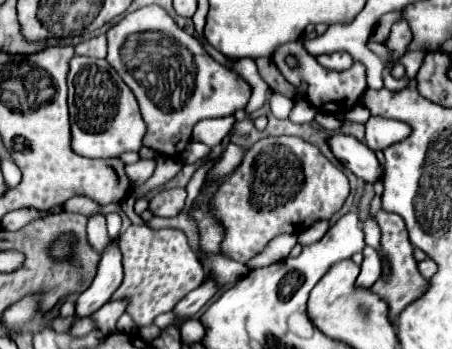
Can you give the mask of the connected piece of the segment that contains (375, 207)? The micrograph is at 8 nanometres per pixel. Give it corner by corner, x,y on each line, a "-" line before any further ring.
375,196
371,200
371,210
369,210
369,216
375,218
377,226
381,230
381,246
379,246
379,254
383,258
387,258
389,262
389,274
381,276
371,288
373,292
377,292
383,300
387,300
389,304
389,310
391,310
391,320
395,320
399,314
401,314
401,308
405,308
405,304
411,304
419,294
421,294
421,288
425,288
425,278
423,276
417,276
417,262
413,258
413,246
409,241
407,228
405,228
405,222
401,220
401,216
397,216
395,213
385,212
381,208
381,198

